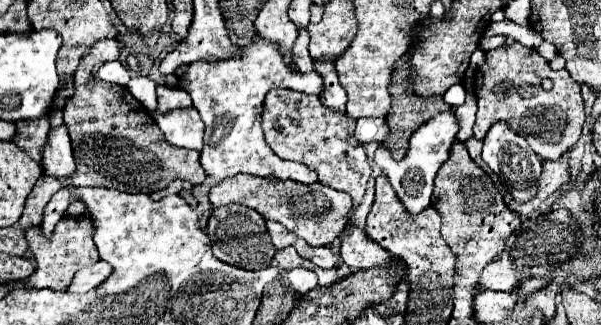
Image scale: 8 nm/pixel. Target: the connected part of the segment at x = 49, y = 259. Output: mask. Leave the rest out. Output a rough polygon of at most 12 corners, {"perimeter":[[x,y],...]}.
{"perimeter":[[61,219],[49,241],[27,231],[35,273],[25,287],[65,291],[99,261],[93,223]]}

